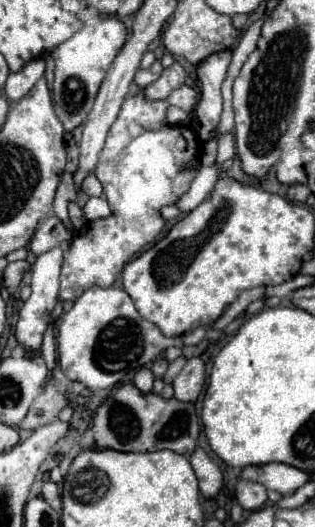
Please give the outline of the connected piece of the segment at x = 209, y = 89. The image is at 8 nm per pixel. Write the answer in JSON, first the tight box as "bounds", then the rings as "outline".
{"bounds":[195,51,231,135],"outline":[[[231,51],[215,53],[213,57],[207,57],[197,69],[201,81],[201,97],[199,97],[201,101],[195,111],[203,129],[207,129],[209,135],[213,135],[213,131],[217,131],[219,127],[219,119],[223,111],[221,83],[225,79],[229,61],[231,61]]]}

